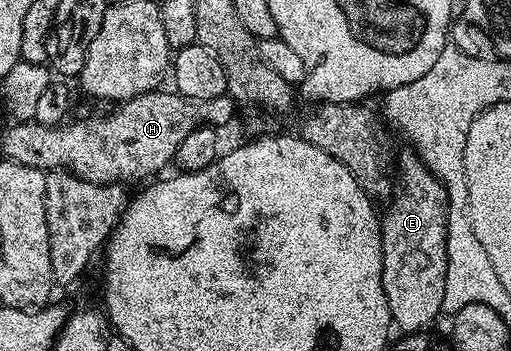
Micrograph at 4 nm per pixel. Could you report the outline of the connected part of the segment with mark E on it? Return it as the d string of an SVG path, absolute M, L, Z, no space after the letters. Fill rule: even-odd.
M408 149L408 152L400 159L400 179L404 182L404 188L397 190L391 196L390 202L387 204L388 212L383 212L380 219L380 240L382 241L382 289L386 293L386 301L388 308L392 314L393 324L398 328L401 327L401 332L404 333L420 333L428 327L436 319L436 314L441 314L444 311L444 294L446 293L446 229L448 228L448 194L442 184L432 175L432 170L420 160L419 155L415 150Z

